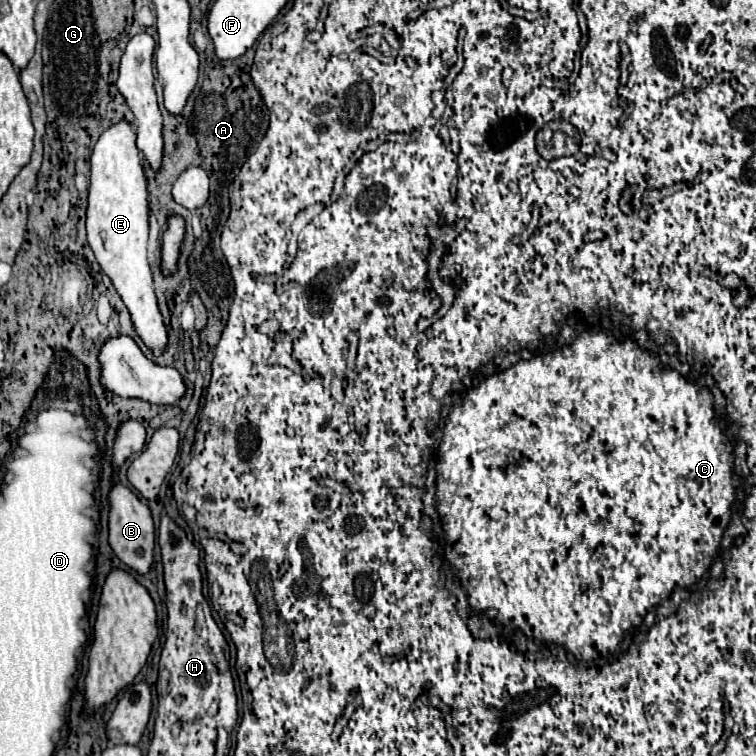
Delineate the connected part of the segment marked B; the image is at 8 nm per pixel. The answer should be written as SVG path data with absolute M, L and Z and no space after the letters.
M117 481L109 493L109 501L111 501L111 511L109 511L111 549L127 567L137 571L139 575L149 573L149 569L153 567L153 549L155 549L155 527L153 527L149 507L145 503L141 503L137 499L137 495L131 493L131 489L123 487Z

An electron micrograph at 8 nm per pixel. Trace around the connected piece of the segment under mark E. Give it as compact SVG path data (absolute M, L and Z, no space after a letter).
M125 121L111 125L95 143L91 155L87 239L103 273L109 275L129 309L137 335L155 357L163 355L169 345L169 335L157 305L153 275L147 263L147 181L141 167L141 155L135 145L135 131Z

